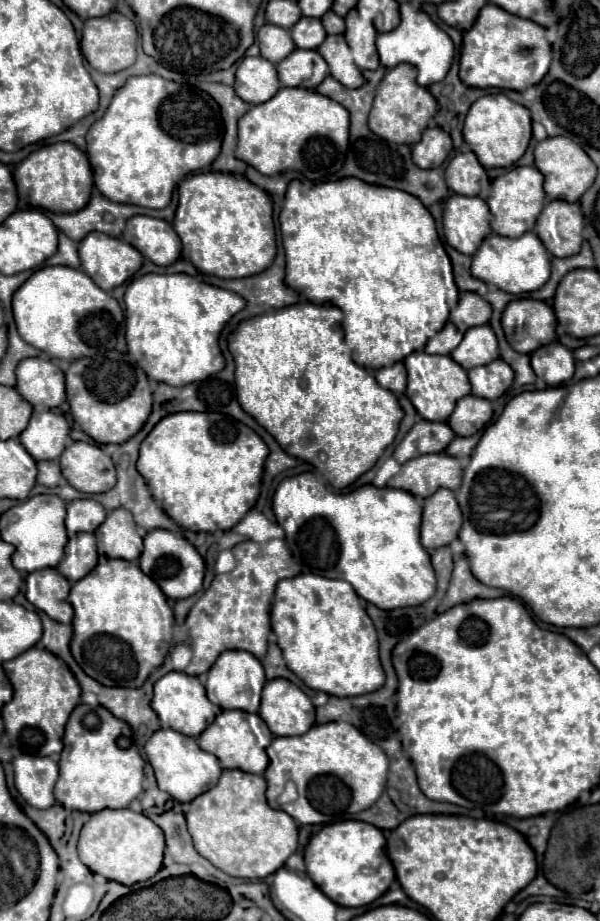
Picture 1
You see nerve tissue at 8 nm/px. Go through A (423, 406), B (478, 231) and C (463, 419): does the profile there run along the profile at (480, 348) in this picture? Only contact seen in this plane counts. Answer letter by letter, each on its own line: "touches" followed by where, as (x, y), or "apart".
A: touches (457, 362)
B: apart
C: apart

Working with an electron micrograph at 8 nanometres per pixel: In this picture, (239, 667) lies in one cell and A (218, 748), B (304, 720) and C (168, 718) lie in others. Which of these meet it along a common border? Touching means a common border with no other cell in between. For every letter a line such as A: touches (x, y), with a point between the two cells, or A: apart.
A: touches (239, 709)
B: touches (261, 696)
C: touches (208, 697)

